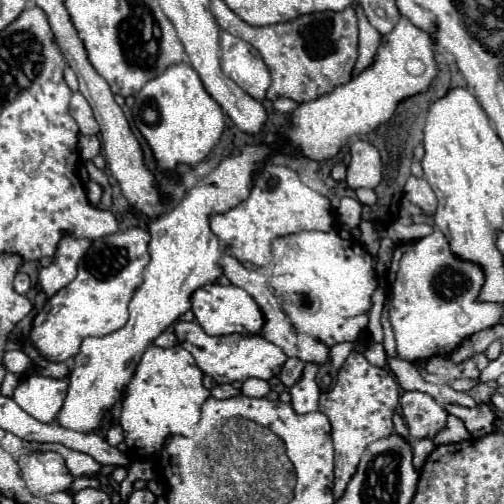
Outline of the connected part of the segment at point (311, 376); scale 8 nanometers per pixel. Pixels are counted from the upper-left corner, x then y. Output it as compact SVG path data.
M305 364L301 380L289 390L291 406L297 414L309 414L319 408L319 386L315 382L317 364Z

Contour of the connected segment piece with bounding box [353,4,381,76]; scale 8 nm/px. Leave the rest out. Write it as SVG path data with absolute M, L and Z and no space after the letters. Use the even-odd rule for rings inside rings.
M355 4L355 10L357 10L357 18L359 18L359 58L357 58L353 76L357 76L365 66L371 64L371 60L379 48L379 40L381 40L381 34L369 24L363 8L359 4Z

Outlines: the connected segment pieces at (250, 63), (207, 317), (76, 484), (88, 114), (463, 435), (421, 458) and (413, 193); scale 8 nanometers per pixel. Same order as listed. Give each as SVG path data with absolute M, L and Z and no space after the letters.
M229 32L221 34L219 44L223 74L255 100L263 100L271 84L271 76L265 62L261 60L261 54L251 44Z
M207 284L199 288L191 298L191 310L199 322L199 326L209 336L225 336L225 334L243 334L253 336L253 332L261 332L261 308L253 304L253 296L249 296L243 288L237 286L221 286L221 284Z
M77 476L71 484L71 490L69 492L77 492L77 490L83 490L83 488L101 488L99 480L93 478L93 476Z
M75 92L75 94L73 94L69 112L71 112L73 120L77 122L81 134L85 134L85 136L95 136L95 134L99 134L99 124L95 122L93 112L91 112L91 106L89 106L89 102L83 98L81 92Z
M449 416L447 418L447 428L441 430L437 436L435 436L435 446L441 446L441 444L457 444L457 442L463 442L463 440L469 440L469 432L467 428L461 424L461 420L457 420L455 416Z
M415 440L413 442L413 468L417 468L417 472L421 472L427 456L433 452L433 442L431 440Z
M411 176L411 178L407 180L407 184L405 184L405 196L407 196L413 204L421 206L423 212L429 214L429 216L431 216L431 214L435 212L435 208L437 208L437 198L435 198L435 194L433 194L433 190L429 188L429 182L427 182L425 178L415 178L415 176Z

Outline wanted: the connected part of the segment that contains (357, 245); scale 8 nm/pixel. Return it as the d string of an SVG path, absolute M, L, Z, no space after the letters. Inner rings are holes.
M337 230L331 232L299 232L273 240L273 272L269 284L281 298L283 310L287 312L293 326L327 344L329 348L341 342L359 342L369 326L371 296L377 290L377 274L373 266L373 256L369 256L361 242L341 240Z

